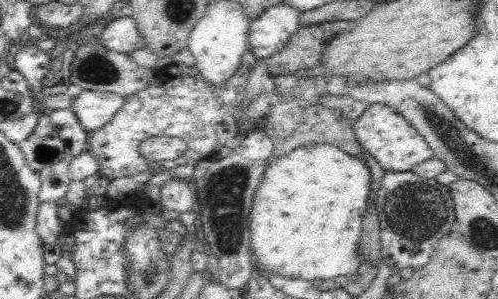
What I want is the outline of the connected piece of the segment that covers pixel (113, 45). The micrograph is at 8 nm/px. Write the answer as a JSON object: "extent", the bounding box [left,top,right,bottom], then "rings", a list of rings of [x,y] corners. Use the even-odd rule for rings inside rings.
{"extent":[97,16,146,54],"rings":[[[123,16],[110,21],[97,42],[110,51],[126,54],[146,47],[144,38],[141,37],[136,22],[131,16]]]}

